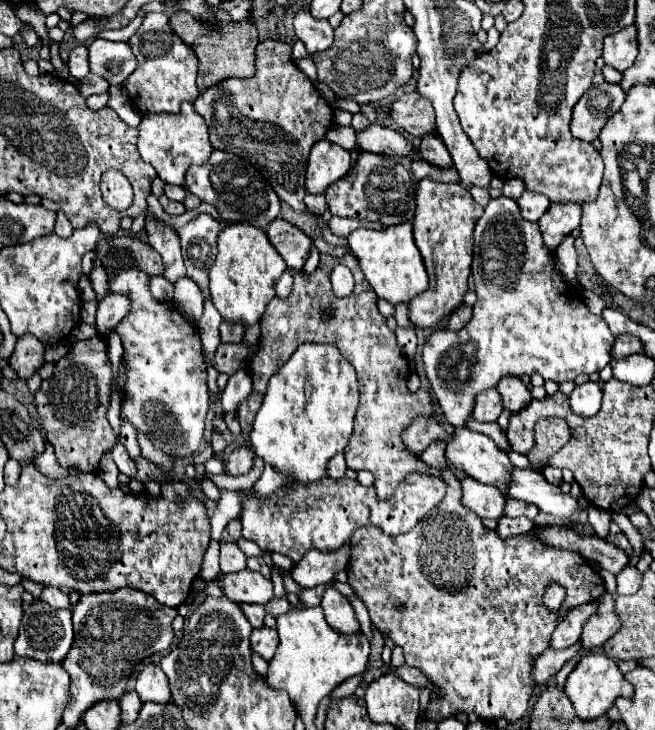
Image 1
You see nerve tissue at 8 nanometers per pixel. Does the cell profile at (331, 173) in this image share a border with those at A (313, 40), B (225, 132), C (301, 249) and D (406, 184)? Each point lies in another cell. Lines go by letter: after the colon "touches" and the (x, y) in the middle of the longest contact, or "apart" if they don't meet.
A: apart
B: touches (307, 163)
C: apart
D: touches (335, 181)

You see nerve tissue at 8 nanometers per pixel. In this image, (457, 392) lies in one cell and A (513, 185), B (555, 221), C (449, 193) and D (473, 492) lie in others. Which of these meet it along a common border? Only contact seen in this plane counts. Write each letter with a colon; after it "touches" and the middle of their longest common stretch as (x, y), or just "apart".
A: touches (508, 197)
B: touches (542, 238)
C: touches (473, 241)
D: apart

